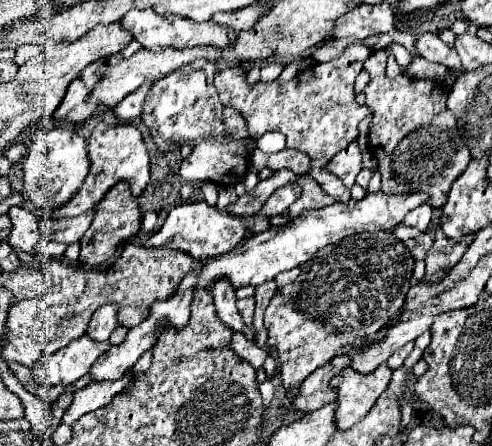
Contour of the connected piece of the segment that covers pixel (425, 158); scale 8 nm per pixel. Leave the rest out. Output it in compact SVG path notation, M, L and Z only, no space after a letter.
M377 49L371 53L371 57L365 61L365 71L369 73L371 81L365 87L367 107L373 111L371 127L369 127L369 145L373 151L373 157L379 163L381 173L381 191L387 195L395 193L425 193L429 197L429 207L443 207L447 203L447 193L453 185L453 181L467 169L471 155L469 149L463 145L463 139L457 131L455 115L445 107L447 91L443 83L437 81L413 81L405 75L399 75L395 79L389 79L385 75L385 49Z

